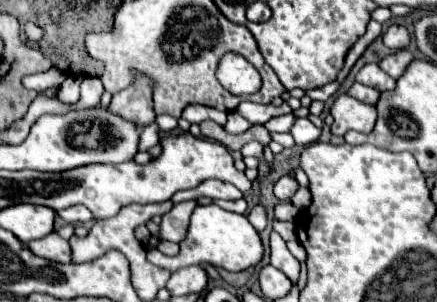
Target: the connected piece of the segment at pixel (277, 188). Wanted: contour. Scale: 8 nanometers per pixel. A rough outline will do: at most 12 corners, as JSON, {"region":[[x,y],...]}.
{"region":[[290,174],[274,184],[278,200],[290,200],[298,190]]}

